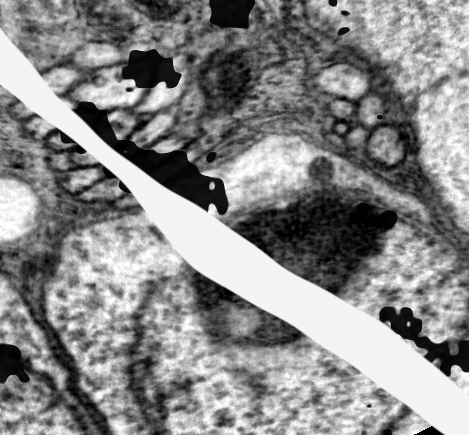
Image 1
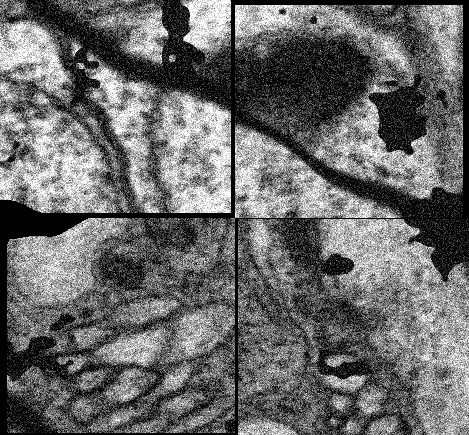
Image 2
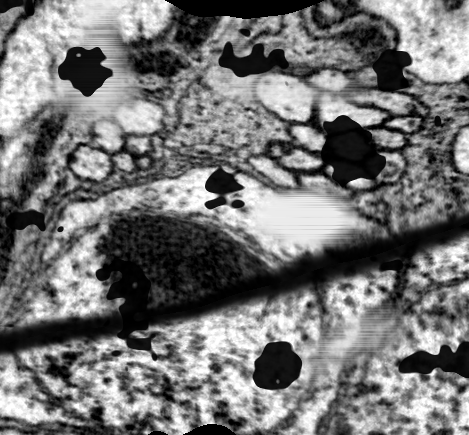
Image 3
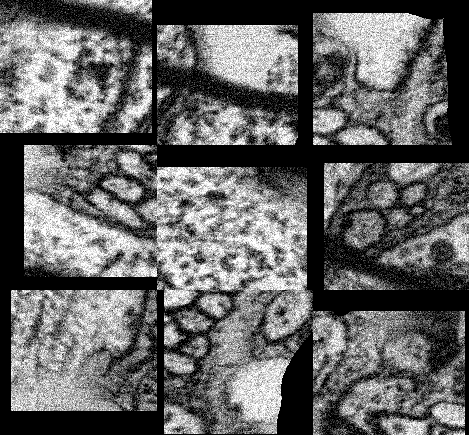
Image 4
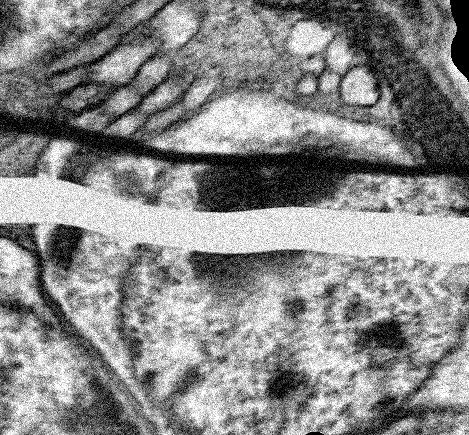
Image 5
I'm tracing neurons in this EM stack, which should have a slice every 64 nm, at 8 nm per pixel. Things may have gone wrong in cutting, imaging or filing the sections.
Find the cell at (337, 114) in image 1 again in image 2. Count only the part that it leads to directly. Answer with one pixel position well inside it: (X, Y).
(345, 405)

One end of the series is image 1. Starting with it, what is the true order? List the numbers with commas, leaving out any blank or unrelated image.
1, 4, 2, 3, 5

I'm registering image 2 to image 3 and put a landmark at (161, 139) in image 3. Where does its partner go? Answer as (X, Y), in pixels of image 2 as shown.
(322, 392)

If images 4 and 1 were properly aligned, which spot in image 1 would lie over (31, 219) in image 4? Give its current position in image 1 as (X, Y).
(272, 157)

